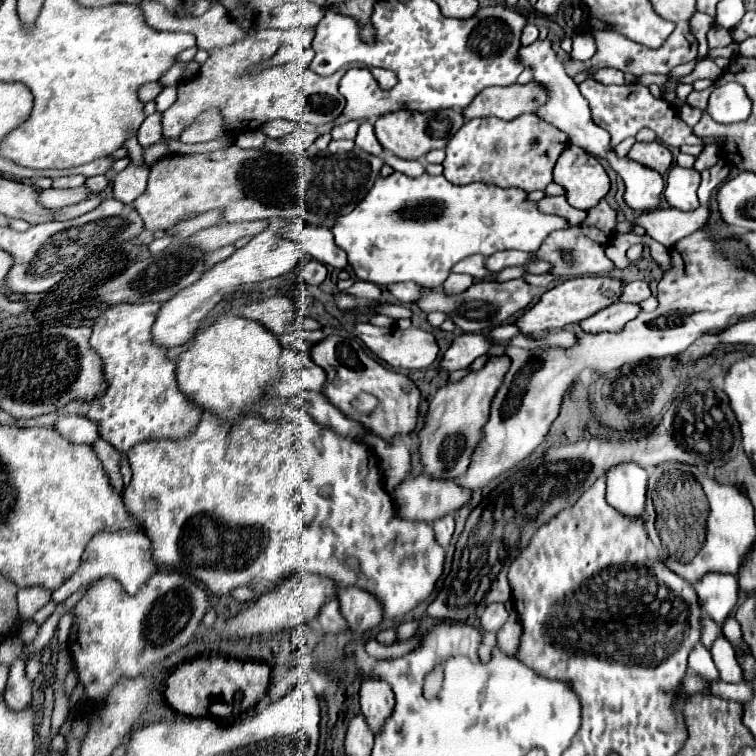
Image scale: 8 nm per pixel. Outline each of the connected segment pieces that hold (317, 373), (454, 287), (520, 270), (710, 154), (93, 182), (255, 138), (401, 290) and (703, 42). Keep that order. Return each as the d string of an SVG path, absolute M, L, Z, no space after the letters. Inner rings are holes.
M282 351L280 357L282 365L282 379L270 389L274 397L294 397L300 391L324 391L326 385L326 373L322 367L314 365L314 361L308 355L294 353L294 357L288 357L288 351Z
M450 273L448 279L444 281L444 289L448 293L460 293L464 289L468 289L468 285L474 283L474 277L470 275L460 275L460 273Z
M506 267L496 275L496 281L510 281L524 275L524 267Z
M704 145L702 153L696 157L696 163L694 163L694 169L696 171L704 171L708 167L712 167L720 157L720 149L716 145Z
M96 175L96 177L90 177L86 181L86 185L88 185L88 189L92 189L92 193L102 193L108 187L108 183L110 181L106 175Z
M250 131L250 133L240 133L234 143L242 149L262 149L266 143L266 135L262 131Z
M392 283L392 287L386 287L398 301L402 303L414 303L418 299L420 287L416 283Z
M695 13L690 20L690 28L696 39L698 39L698 54L696 59L705 57L705 47L708 47L706 33L713 27L715 20L705 13Z

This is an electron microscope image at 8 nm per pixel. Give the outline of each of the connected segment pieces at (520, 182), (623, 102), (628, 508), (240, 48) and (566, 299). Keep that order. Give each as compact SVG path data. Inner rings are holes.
M524 113L510 121L496 117L472 119L446 145L444 177L456 185L480 181L496 187L518 187L530 193L552 183L552 169L566 147L568 137L564 131L538 119L534 113Z
M586 79L580 83L580 91L582 95L590 101L590 109L592 109L592 119L596 121L596 125L600 125L602 129L606 129L612 137L610 147L614 149L620 141L624 141L626 137L634 137L640 129L648 127L656 133L656 137L664 143L664 145L674 145L680 147L684 143L688 145L702 145L704 139L694 135L692 127L688 127L680 115L678 109L672 107L666 99L662 97L654 97L650 93L648 87L644 87L642 83L630 83L630 85L602 85L600 81L594 79Z
M620 463L606 473L608 503L622 515L640 518L646 507L648 475L638 463Z
M262 29L256 35L248 35L240 43L222 47L220 51L210 51L209 58L201 65L198 73L186 83L180 83L177 89L176 103L162 113L164 137L178 139L186 127L190 127L196 117L204 111L216 109L224 117L226 131L244 131L256 129L272 119L290 119L294 123L312 123L322 125L334 121L342 109L344 99L338 93L338 83L348 67L340 69L330 77L316 75L300 61L288 65L270 67L254 76L243 76L250 65L272 57L280 45L286 43L286 31L280 29Z
M606 275L568 279L568 281L560 283L560 285L556 285L554 289L546 291L542 295L542 299L534 307L530 307L522 317L518 317L514 321L514 325L518 325L518 329L522 333L526 333L528 337L532 337L532 339L544 339L552 329L578 323L578 321L594 315L596 311L608 307L610 303L618 301L620 293L622 293L620 281L616 281L612 277L606 277Z

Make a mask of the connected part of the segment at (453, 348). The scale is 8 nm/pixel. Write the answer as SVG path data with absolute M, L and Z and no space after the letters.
M478 333L460 335L452 341L448 351L444 353L442 361L438 363L438 369L448 371L448 373L466 369L476 357L486 355L490 347L492 347L492 339L488 339L484 335L478 335Z

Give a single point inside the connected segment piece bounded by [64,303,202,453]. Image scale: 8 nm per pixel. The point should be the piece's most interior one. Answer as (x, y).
(142, 402)

